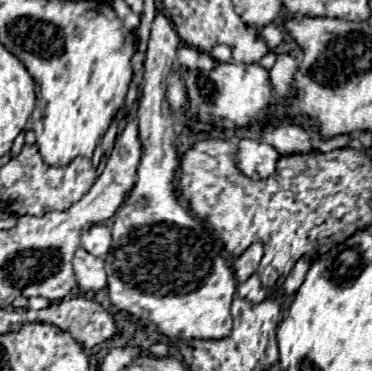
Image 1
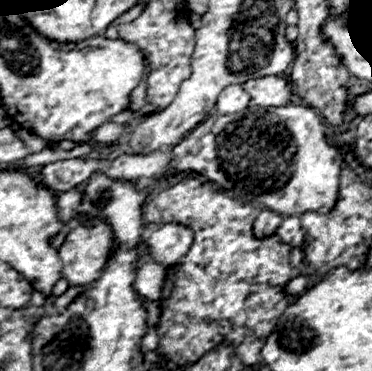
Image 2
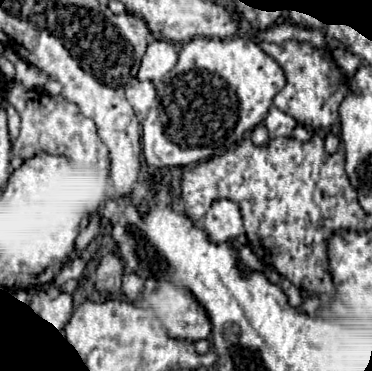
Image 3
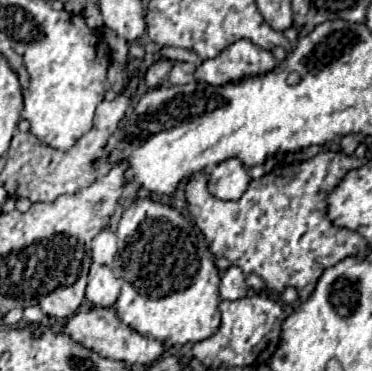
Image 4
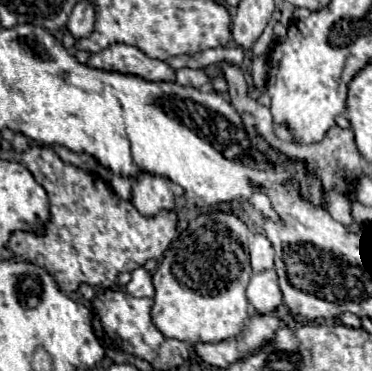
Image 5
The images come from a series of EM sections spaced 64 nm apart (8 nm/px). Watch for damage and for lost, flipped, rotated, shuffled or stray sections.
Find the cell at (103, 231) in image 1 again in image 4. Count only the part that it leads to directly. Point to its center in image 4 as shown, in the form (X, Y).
(104, 247)

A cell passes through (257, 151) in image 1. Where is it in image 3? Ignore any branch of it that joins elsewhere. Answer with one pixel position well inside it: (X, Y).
(223, 222)

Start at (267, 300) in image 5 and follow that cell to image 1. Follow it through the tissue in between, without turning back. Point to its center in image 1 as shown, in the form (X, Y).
(89, 276)

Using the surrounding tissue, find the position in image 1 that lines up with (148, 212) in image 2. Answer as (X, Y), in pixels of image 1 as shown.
(205, 146)

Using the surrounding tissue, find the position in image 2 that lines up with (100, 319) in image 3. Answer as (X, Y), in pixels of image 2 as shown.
(27, 190)

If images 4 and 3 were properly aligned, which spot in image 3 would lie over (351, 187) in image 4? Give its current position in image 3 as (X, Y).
(333, 263)

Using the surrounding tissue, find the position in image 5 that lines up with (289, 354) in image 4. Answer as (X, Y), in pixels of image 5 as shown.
(82, 340)

